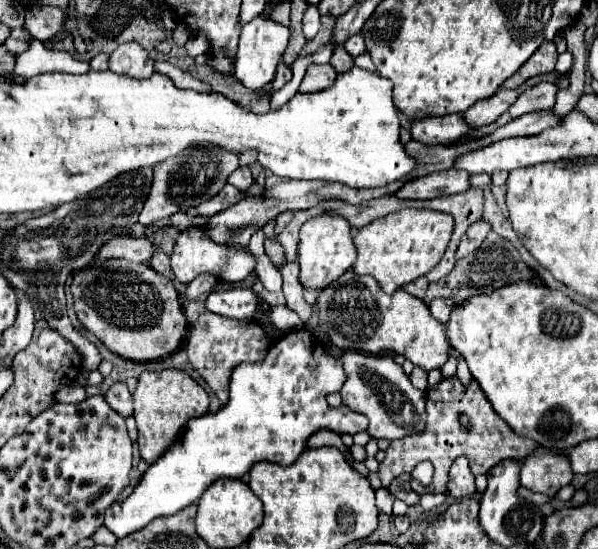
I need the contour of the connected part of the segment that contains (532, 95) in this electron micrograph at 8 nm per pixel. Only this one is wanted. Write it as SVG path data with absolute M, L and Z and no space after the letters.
M541 82L529 90L525 90L519 96L519 102L515 102L515 106L511 106L509 114L513 118L519 118L523 114L529 112L539 112L539 110L551 110L555 104L555 96L557 96L557 86L549 84L549 82Z

